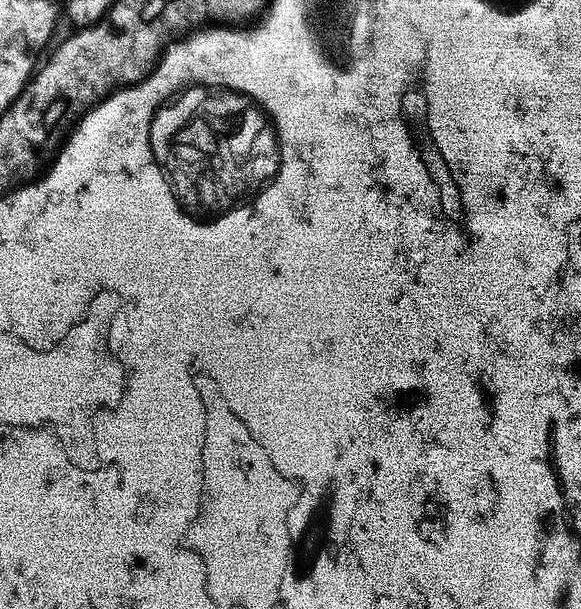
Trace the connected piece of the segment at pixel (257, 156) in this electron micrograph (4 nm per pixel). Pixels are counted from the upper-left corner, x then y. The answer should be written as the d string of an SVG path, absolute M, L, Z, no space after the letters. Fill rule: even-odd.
M244 112L228 136L220 136L212 124L204 124L204 132L208 132L208 144L212 144L212 148L208 148L208 144L200 144L200 152L196 152L196 148L184 148L184 144L176 148L179 201L192 214L223 214L228 200L236 200L244 188L252 188L256 180L264 180L264 176L276 168L276 144L272 144L272 132L264 128L264 120L260 120L256 112Z

